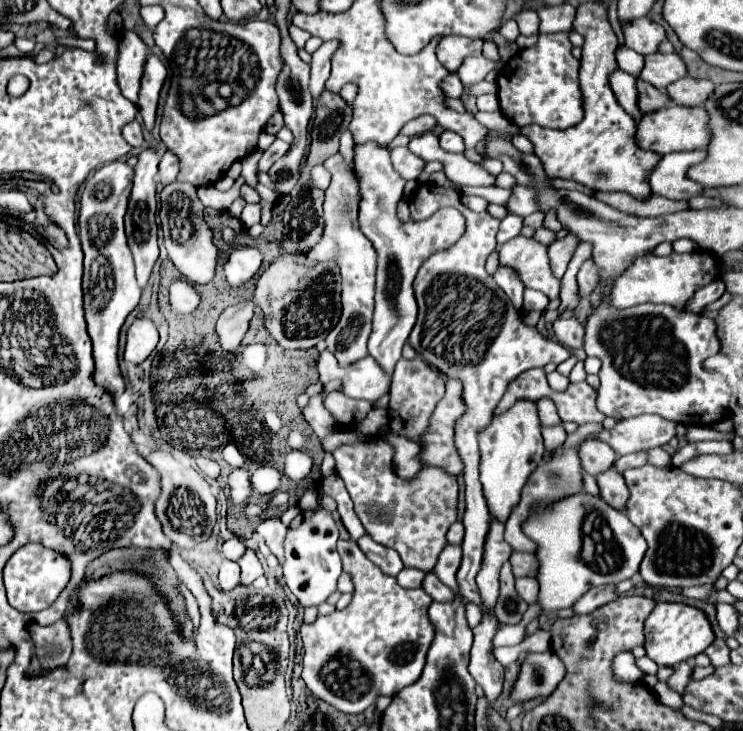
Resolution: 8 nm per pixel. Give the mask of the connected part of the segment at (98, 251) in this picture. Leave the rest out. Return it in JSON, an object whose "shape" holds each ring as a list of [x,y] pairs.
{"shape":[[[106,165],[104,169],[94,171],[84,183],[82,199],[80,199],[80,239],[84,249],[84,313],[88,335],[92,339],[92,355],[94,355],[94,383],[118,399],[126,381],[120,373],[118,365],[118,339],[120,329],[126,317],[140,303],[140,289],[134,277],[134,261],[130,247],[124,235],[124,213],[128,195],[126,189],[132,187],[134,169],[130,165]]]}

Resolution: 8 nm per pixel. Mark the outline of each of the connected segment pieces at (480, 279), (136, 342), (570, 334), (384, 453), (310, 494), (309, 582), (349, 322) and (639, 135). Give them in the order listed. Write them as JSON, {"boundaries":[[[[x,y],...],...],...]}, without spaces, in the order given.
{"boundaries":[[[[424,183],[418,187],[416,195],[410,199],[410,217],[412,221],[428,219],[442,207],[456,207],[466,217],[468,231],[460,237],[458,243],[448,247],[446,251],[438,251],[426,259],[416,275],[414,291],[418,301],[418,321],[410,333],[410,345],[438,371],[448,377],[456,375],[464,383],[464,403],[468,411],[464,419],[456,423],[456,447],[464,461],[464,485],[466,485],[466,513],[464,527],[466,535],[462,539],[462,565],[458,571],[460,593],[466,601],[482,607],[482,599],[476,585],[476,575],[482,565],[484,555],[484,539],[490,529],[492,517],[488,515],[488,507],[484,503],[484,495],[480,491],[478,465],[478,433],[488,427],[492,421],[492,407],[496,407],[498,399],[504,395],[508,383],[516,379],[516,375],[532,369],[544,367],[547,363],[560,364],[560,359],[568,357],[568,349],[551,339],[544,339],[536,327],[530,327],[522,321],[520,309],[512,305],[512,301],[500,291],[492,275],[486,273],[484,263],[486,257],[496,249],[496,233],[498,219],[492,219],[486,211],[474,213],[462,205],[460,195],[456,197],[454,189],[444,189],[434,183]]],[[[136,319],[128,329],[126,339],[126,361],[132,365],[140,365],[148,359],[148,355],[158,345],[158,331],[156,325],[148,319]]],[[[558,317],[554,333],[558,341],[570,349],[580,349],[584,345],[584,325],[574,317]]],[[[380,437],[344,445],[332,455],[366,533],[376,543],[398,551],[406,567],[432,571],[446,545],[446,531],[456,521],[458,479],[434,465],[422,465],[414,479],[400,479],[392,467],[394,447]]],[[[308,489],[304,495],[302,495],[302,499],[300,499],[300,509],[316,509],[318,507],[318,499],[316,499],[318,495],[316,495],[316,489]]],[[[324,509],[300,511],[300,515],[290,523],[288,537],[284,543],[284,581],[302,607],[318,607],[326,603],[332,593],[336,593],[336,583],[342,573],[336,541],[338,527],[332,515]]],[[[340,153],[332,155],[324,161],[324,167],[332,175],[332,183],[326,189],[324,201],[324,239],[308,253],[310,259],[326,261],[330,255],[336,255],[336,263],[342,273],[342,317],[340,323],[328,335],[328,351],[332,351],[340,365],[352,365],[354,361],[368,355],[366,343],[372,327],[372,313],[374,313],[374,289],[376,289],[376,251],[368,239],[356,227],[358,203],[360,203],[360,189],[356,183],[356,175],[346,169],[344,159]]],[[[672,103],[670,107],[664,107],[656,113],[648,113],[642,117],[638,131],[636,131],[636,139],[638,145],[656,153],[672,153],[672,151],[694,151],[694,149],[704,149],[710,143],[710,127],[708,127],[710,115],[704,107],[684,107],[684,105],[676,105]]]]}

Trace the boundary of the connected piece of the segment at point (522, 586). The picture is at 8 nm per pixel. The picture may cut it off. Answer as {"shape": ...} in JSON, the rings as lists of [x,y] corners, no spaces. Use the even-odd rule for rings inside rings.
{"shape":[[[522,577],[522,579],[516,579],[516,591],[520,593],[520,597],[532,605],[536,603],[538,599],[538,581],[532,579],[532,577]]]}

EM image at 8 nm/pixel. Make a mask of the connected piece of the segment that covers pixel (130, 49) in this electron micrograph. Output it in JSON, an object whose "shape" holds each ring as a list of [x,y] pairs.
{"shape":[[[124,31],[119,45],[118,87],[126,99],[132,103],[138,101],[140,81],[144,75],[146,59],[150,51],[140,37],[133,31]]]}

